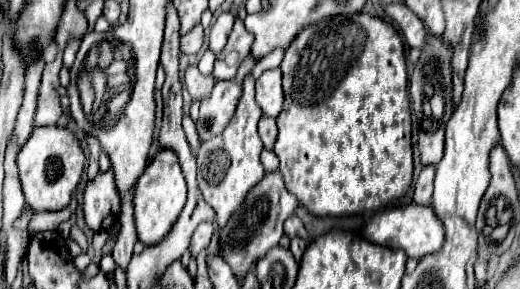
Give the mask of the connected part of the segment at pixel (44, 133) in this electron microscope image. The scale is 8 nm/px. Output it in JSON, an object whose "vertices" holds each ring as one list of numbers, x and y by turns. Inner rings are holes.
{"vertices":[[57,126,35,128,17,154,17,168,19,168,19,180,25,204,33,212,57,212,67,208,75,192,75,186,81,180,83,164,85,164,85,154,73,132]]}

